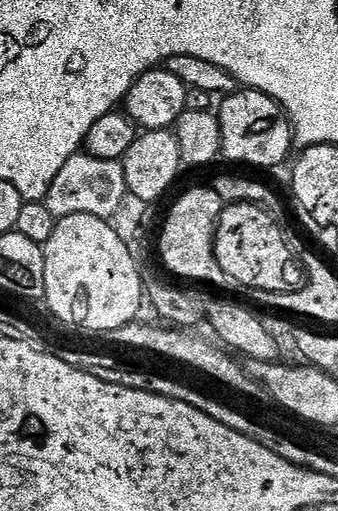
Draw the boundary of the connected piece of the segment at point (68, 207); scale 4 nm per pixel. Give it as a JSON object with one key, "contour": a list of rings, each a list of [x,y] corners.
{"contour":[[[81,152],[71,157],[58,172],[44,203],[57,220],[78,213],[110,220],[127,195],[125,170],[121,161],[104,160]]]}

